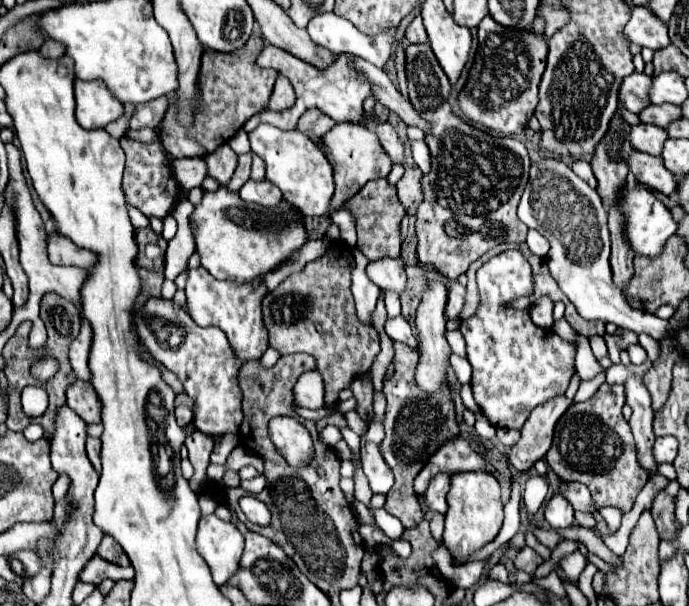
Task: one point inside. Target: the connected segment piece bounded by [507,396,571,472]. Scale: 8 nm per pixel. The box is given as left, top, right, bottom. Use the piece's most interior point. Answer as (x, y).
(536, 435)

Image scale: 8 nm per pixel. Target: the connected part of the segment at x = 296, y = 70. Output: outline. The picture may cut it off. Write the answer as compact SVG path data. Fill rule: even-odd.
M265 46L265 50L257 58L257 66L259 68L275 68L279 74L289 78L289 82L291 82L291 86L293 86L293 90L297 94L297 100L295 100L295 104L291 108L281 110L281 112L269 112L269 110L259 112L255 118L251 118L243 126L243 130L251 132L259 124L271 124L271 126L277 126L281 130L293 130L297 120L299 120L299 116L303 112L311 110L311 108L321 110L323 114L327 114L335 122L357 122L363 116L363 100L373 96L373 94L371 94L369 84L365 84L359 78L355 78L355 74L345 64L345 60L347 58L341 58L341 62L329 66L327 70L319 70L319 68L311 66L309 62L303 62L301 58L295 58L293 54L287 54L285 50L279 50L275 46Z

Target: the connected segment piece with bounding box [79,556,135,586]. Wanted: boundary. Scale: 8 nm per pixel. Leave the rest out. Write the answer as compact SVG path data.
M93 556L87 566L83 568L83 572L79 574L79 580L81 582L91 582L95 586L99 586L105 578L111 578L111 580L133 580L133 566L127 566L127 568L119 568L103 558L97 558Z

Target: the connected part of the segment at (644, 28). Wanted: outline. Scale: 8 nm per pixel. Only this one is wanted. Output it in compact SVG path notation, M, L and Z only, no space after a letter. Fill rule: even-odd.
M635 6L631 10L631 20L627 22L623 36L627 38L629 44L639 44L641 48L647 46L651 50L659 50L669 44L667 24L659 22L659 18L655 18L643 6Z

